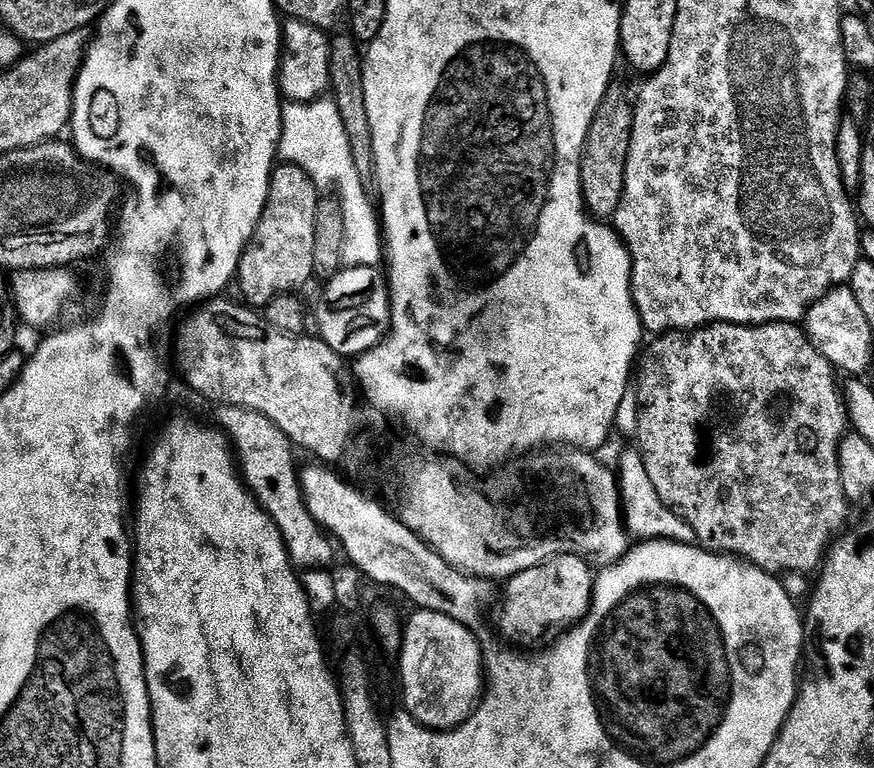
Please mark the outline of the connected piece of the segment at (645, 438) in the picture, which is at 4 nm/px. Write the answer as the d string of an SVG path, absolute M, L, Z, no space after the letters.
M779 322L745 327L742 332L744 336L738 337L737 340L732 336L715 336L712 332L715 331L700 330L695 334L661 335L652 340L653 344L649 346L648 353L640 360L640 369L636 372L636 400L640 403L640 417L636 420L634 444L640 449L645 460L646 473L650 476L655 499L659 502L661 500L666 507L673 508L696 535L695 543L713 553L731 554L733 557L745 556L749 565L755 566L764 574L808 572L812 567L813 571L833 543L832 535L841 523L838 518L840 508L830 499L828 483L828 466L841 443L841 425L835 417L837 404L832 404L828 396L820 396L820 392L838 392L836 382L830 376L831 371L822 365L823 356L813 347L807 333L795 323Z

